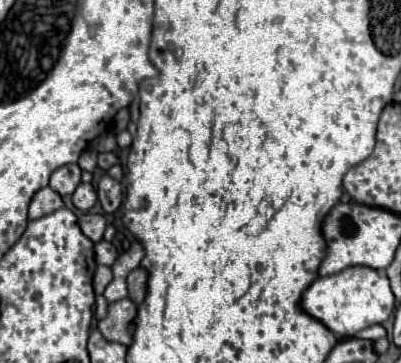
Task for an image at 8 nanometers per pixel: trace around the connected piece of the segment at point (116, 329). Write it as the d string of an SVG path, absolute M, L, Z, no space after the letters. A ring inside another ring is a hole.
M121 299L109 305L109 311L105 315L105 319L101 319L97 323L97 329L101 331L101 335L109 341L121 343L121 345L129 345L131 343L131 335L133 335L133 317L137 313L137 305L131 299Z

